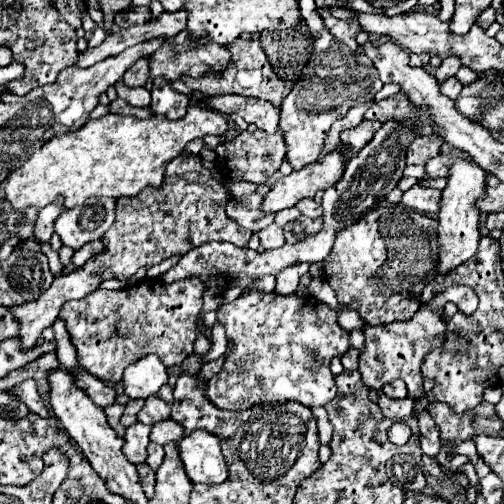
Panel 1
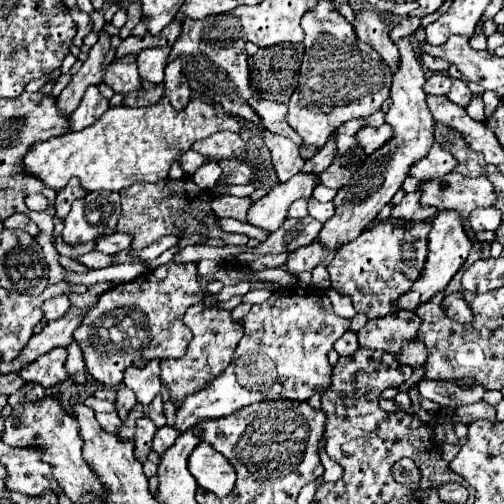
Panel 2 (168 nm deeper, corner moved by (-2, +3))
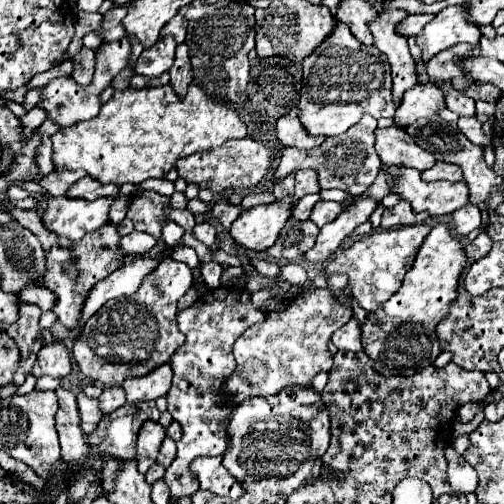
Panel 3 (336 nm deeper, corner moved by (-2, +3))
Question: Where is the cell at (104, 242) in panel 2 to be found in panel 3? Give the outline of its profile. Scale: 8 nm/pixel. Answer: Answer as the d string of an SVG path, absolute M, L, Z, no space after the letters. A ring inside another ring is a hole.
M132 231L130 235L124 235L120 245L122 251L126 255L144 255L146 251L150 251L158 241L154 237L150 237L148 233L140 233L140 231Z

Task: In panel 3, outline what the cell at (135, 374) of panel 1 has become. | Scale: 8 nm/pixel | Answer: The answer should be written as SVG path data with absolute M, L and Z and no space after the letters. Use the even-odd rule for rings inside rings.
M170 363L160 365L158 369L154 369L154 373L148 373L146 377L130 377L122 383L122 389L126 391L126 401L134 403L134 401L154 401L158 397L164 397L170 389L170 381L172 381L172 367Z

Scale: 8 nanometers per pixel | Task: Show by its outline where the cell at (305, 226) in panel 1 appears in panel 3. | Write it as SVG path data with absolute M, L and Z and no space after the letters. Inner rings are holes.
M290 217L282 229L278 241L266 253L280 261L292 261L314 247L316 233L318 233L318 227L310 219L298 221L294 217Z

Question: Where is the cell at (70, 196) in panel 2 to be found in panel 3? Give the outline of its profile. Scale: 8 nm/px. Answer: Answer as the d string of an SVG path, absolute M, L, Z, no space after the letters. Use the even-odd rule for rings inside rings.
M84 177L84 179L76 181L68 189L66 195L68 197L82 197L82 199L88 199L88 201L94 201L98 197L114 197L116 199L120 195L120 187L118 185L102 185L92 177Z

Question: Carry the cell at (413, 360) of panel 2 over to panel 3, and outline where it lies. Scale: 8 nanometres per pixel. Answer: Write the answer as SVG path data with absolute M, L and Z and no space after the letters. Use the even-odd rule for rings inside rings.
M436 225L424 239L420 251L414 259L414 265L410 267L410 271L404 277L402 287L386 303L382 303L378 309L368 313L366 321L360 327L360 331L362 331L360 335L366 343L364 353L374 361L376 373L380 373L384 377L414 375L416 371L422 371L436 361L436 357L442 353L438 337L436 337L436 325L446 319L450 303L458 297L458 279L462 275L464 265L466 265L466 257L464 257L464 247L460 245L460 241L450 233L450 229L446 225Z

